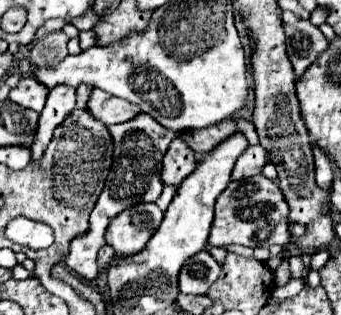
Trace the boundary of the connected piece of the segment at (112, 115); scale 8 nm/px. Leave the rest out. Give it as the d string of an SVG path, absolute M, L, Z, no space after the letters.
M93 89L91 97L87 101L87 111L103 125L115 125L115 123L129 121L141 109L137 105L123 101L119 97L113 97L101 89Z

